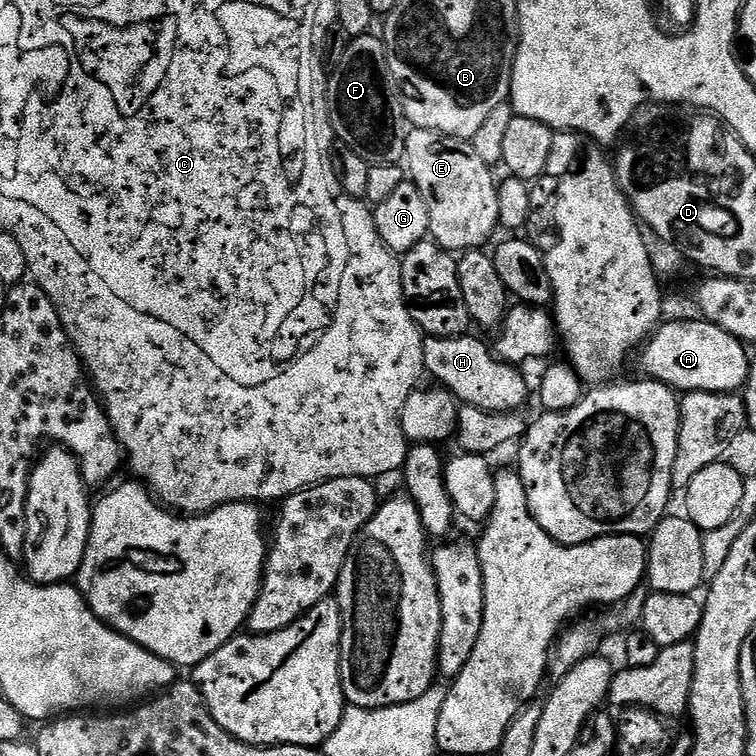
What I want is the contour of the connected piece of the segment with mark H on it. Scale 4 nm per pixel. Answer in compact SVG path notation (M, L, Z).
M473 334L463 336L429 336L425 335L422 346L422 358L424 359L424 371L430 377L433 376L435 383L445 392L452 393L461 405L486 410L487 412L520 412L523 404L528 400L528 380L523 376L521 369L514 364L508 364L493 354Z

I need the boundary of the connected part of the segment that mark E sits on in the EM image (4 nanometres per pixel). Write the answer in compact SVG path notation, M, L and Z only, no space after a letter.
M412 128L409 133L402 156L411 183L416 184L422 198L426 198L431 239L453 254L483 249L484 243L500 228L500 189L498 180L492 177L493 169L478 158L478 150L474 150L467 139L425 128Z

